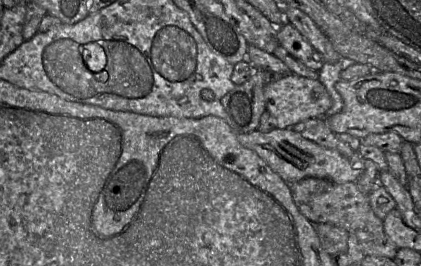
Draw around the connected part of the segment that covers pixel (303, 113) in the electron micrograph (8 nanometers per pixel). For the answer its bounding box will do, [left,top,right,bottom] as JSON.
[264,73,332,129]

